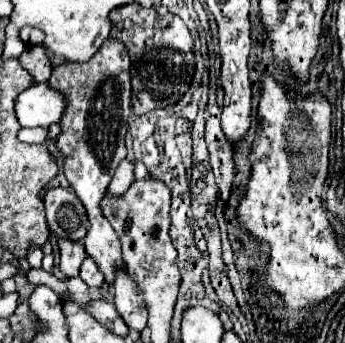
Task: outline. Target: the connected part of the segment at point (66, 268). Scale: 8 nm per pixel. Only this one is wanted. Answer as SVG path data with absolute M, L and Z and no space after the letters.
M59 240L59 254L61 254L61 272L67 278L79 276L79 268L81 268L83 260L87 258L83 244L81 242Z

